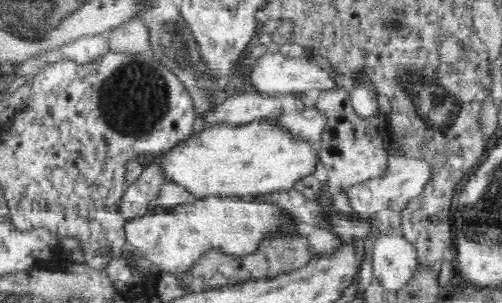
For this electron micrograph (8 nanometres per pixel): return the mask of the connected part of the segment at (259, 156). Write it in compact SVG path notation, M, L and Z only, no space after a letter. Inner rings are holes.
M274 103L273 113L270 117L254 119L243 125L229 125L220 123L200 132L198 136L188 137L180 142L174 149L164 152L156 159L140 159L144 167L151 162L159 162L165 169L167 179L188 190L193 199L202 199L212 196L272 196L272 194L290 192L294 184L302 181L306 176L318 173L319 160L318 147L312 141L294 137L290 129L282 125L278 117L282 114L279 104Z

